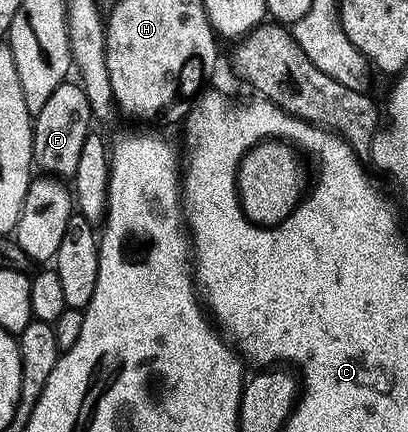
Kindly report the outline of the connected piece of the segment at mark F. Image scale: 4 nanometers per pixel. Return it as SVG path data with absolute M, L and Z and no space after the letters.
M66 80L54 88L54 92L50 92L50 100L46 100L42 112L34 116L32 124L32 161L35 169L61 180L75 179L78 156L82 156L82 144L86 144L93 129L92 122L94 115L83 86Z

